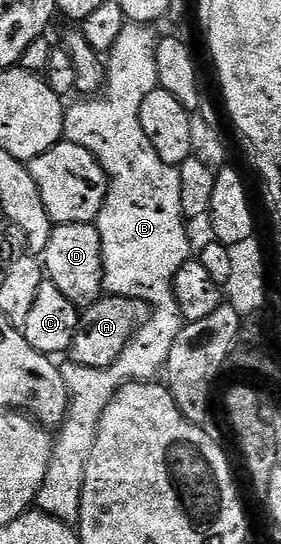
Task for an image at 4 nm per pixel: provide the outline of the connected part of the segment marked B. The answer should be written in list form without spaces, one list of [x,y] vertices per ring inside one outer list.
[[[127,21],[124,32],[120,32],[120,37],[116,44],[112,44],[105,59],[106,85],[100,96],[87,101],[90,103],[86,106],[86,114],[67,113],[62,129],[65,141],[80,144],[80,148],[88,148],[88,152],[92,152],[100,168],[104,168],[110,183],[96,219],[102,245],[102,289],[107,295],[116,298],[135,298],[151,309],[149,320],[134,333],[134,338],[126,345],[124,352],[120,352],[118,359],[108,368],[97,370],[73,364],[61,367],[64,384],[68,384],[70,407],[60,427],[62,435],[59,438],[57,435],[53,443],[48,472],[44,476],[44,484],[38,490],[36,506],[42,513],[71,524],[77,523],[80,516],[84,472],[98,435],[98,425],[104,408],[108,408],[118,389],[127,382],[152,382],[165,371],[172,344],[176,344],[176,336],[180,336],[184,325],[173,292],[174,277],[181,266],[192,258],[190,234],[186,231],[188,219],[182,212],[180,200],[180,172],[177,166],[169,166],[164,164],[164,160],[160,160],[156,148],[148,144],[148,136],[144,136],[144,127],[140,125],[140,104],[144,104],[148,92],[159,89],[156,48],[160,34],[154,29],[149,22]]]

